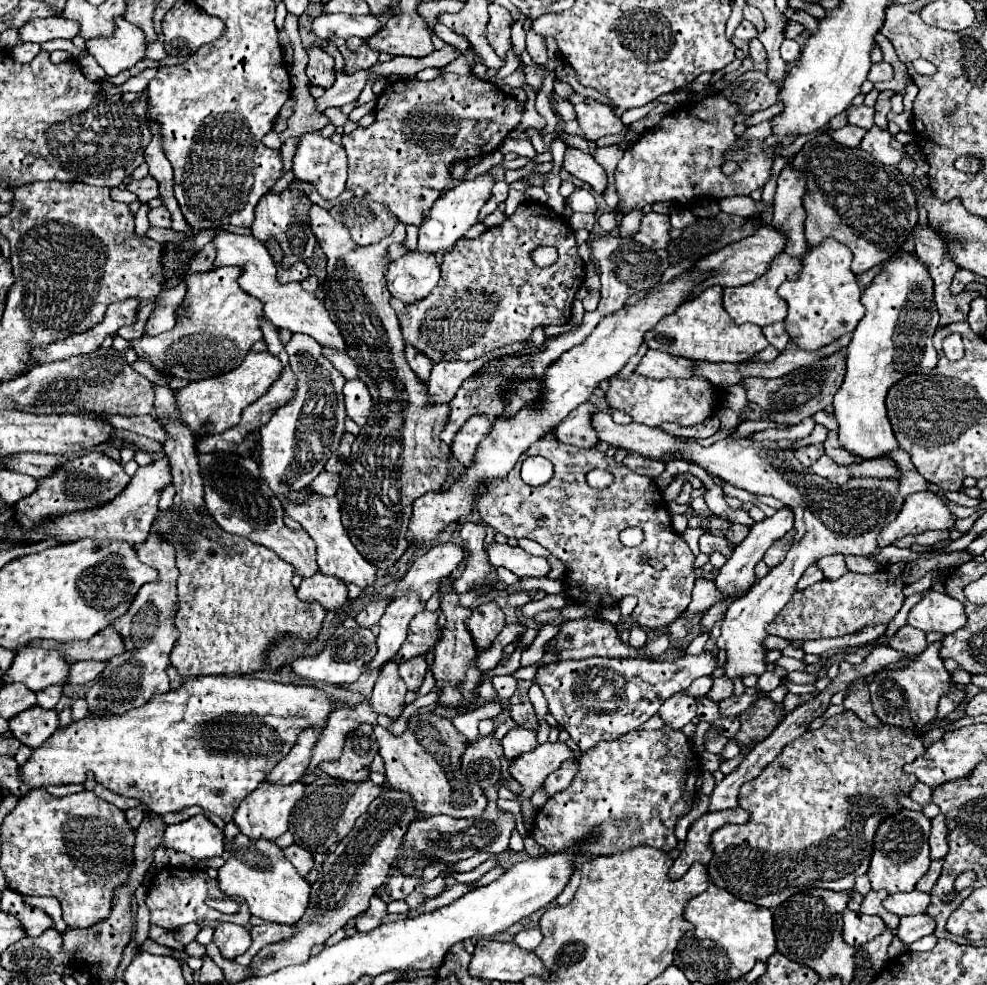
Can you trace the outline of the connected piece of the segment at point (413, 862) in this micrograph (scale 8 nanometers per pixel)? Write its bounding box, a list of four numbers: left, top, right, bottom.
[399,801,515,875]

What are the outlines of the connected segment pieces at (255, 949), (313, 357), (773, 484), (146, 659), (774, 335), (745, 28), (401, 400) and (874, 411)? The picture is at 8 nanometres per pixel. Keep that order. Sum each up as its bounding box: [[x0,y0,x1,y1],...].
[[233,923,293,965],[259,335,345,499],[595,411,905,677],[87,531,179,717],[763,323,789,353],[735,19,757,41],[309,205,451,569],[833,253,939,459]]

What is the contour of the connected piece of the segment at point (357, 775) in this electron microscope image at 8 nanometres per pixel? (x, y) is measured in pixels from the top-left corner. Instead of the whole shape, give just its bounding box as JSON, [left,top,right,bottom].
[319,725,379,783]

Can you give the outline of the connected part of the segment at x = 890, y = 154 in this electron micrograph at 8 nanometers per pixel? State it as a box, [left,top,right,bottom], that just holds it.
[861,125,907,165]

